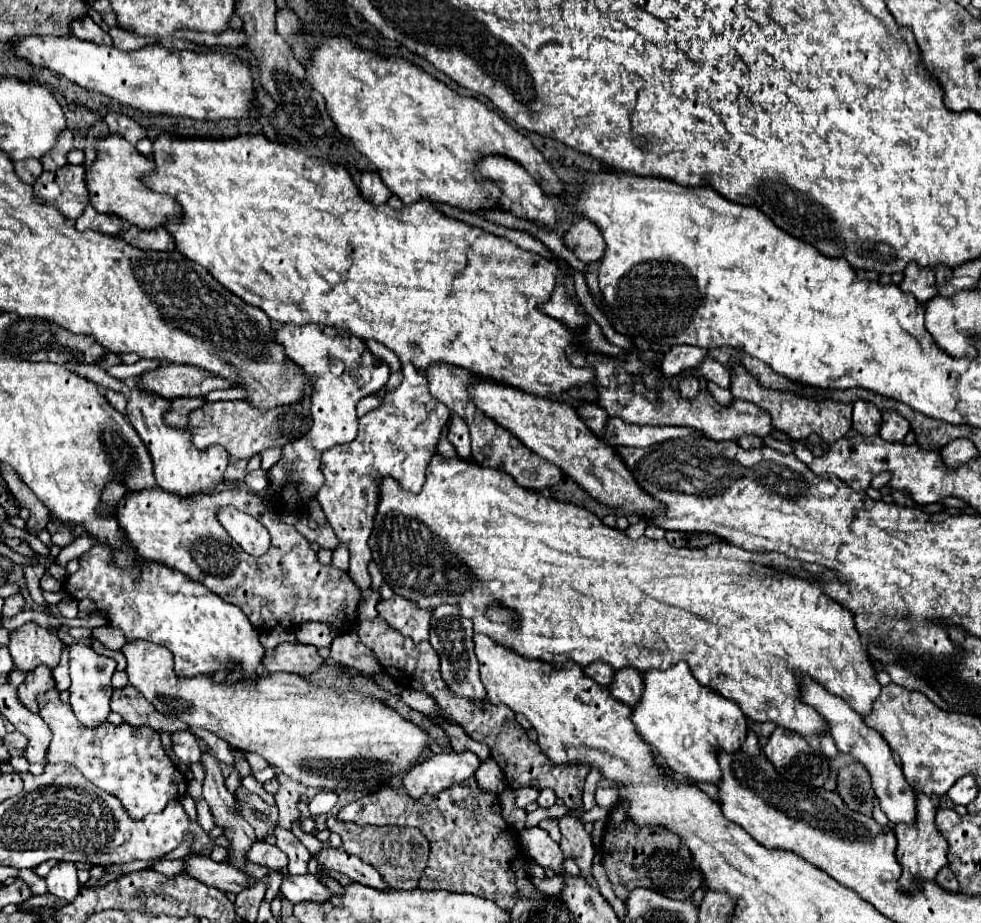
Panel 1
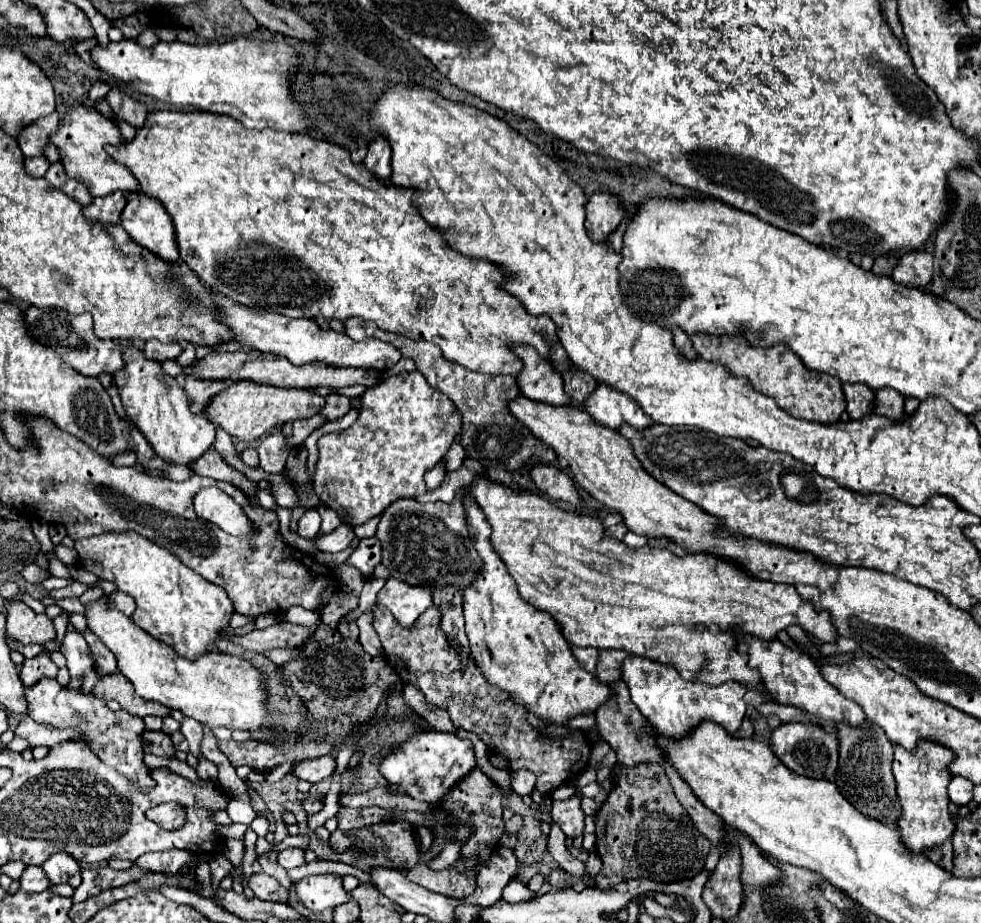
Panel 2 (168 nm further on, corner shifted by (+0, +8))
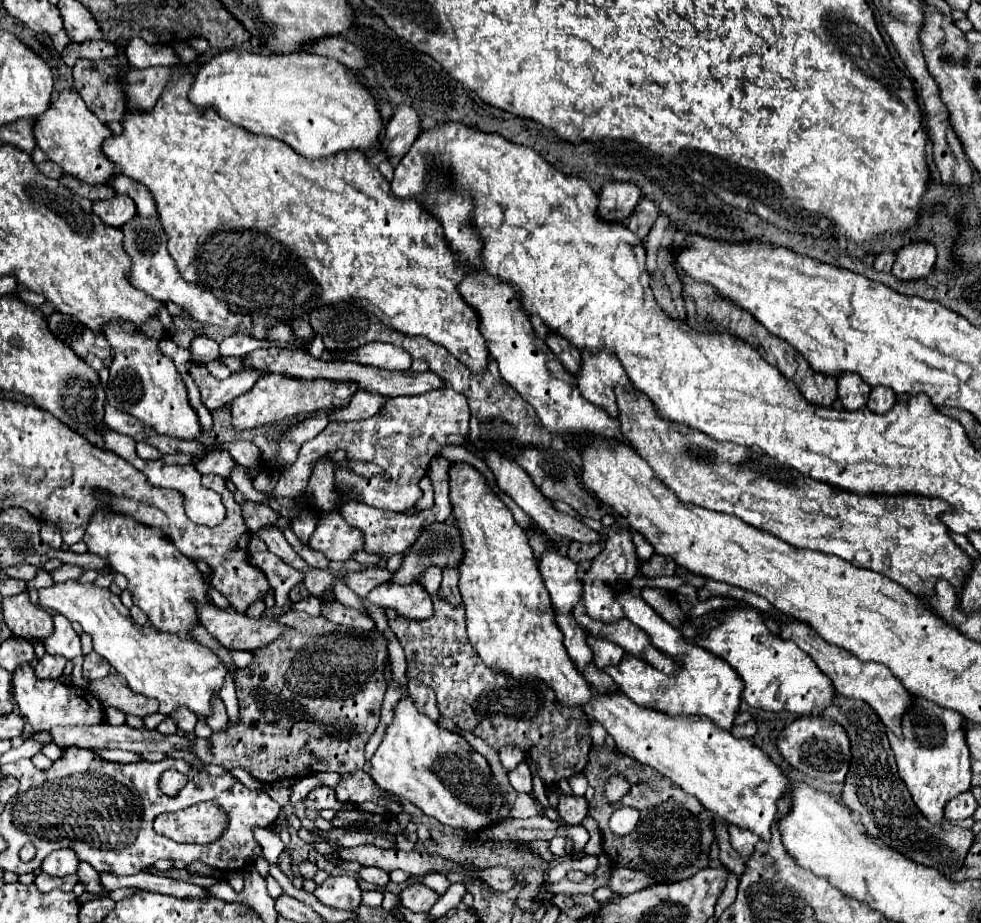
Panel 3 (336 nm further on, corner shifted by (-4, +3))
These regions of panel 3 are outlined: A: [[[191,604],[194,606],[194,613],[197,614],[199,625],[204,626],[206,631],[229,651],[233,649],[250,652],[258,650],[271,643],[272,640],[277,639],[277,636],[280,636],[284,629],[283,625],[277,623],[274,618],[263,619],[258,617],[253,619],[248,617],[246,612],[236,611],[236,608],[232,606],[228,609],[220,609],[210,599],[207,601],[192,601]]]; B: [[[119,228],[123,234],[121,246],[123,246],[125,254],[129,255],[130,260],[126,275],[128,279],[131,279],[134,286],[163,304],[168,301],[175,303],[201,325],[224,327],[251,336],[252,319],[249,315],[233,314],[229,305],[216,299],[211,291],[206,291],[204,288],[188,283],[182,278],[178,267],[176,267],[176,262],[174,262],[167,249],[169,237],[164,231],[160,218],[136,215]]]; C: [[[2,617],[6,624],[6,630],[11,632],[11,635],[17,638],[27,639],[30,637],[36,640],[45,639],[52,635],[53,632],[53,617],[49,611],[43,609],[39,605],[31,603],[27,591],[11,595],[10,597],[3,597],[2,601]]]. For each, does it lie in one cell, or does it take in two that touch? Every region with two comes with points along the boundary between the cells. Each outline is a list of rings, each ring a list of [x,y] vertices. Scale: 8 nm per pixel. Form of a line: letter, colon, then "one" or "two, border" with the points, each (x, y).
A: one
B: one
C: one

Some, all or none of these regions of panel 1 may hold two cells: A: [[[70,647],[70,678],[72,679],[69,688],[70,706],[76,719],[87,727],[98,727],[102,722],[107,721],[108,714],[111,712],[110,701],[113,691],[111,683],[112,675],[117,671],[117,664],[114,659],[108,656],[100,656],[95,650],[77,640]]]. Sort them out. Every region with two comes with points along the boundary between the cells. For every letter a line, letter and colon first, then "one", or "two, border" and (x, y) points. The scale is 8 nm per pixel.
A: one

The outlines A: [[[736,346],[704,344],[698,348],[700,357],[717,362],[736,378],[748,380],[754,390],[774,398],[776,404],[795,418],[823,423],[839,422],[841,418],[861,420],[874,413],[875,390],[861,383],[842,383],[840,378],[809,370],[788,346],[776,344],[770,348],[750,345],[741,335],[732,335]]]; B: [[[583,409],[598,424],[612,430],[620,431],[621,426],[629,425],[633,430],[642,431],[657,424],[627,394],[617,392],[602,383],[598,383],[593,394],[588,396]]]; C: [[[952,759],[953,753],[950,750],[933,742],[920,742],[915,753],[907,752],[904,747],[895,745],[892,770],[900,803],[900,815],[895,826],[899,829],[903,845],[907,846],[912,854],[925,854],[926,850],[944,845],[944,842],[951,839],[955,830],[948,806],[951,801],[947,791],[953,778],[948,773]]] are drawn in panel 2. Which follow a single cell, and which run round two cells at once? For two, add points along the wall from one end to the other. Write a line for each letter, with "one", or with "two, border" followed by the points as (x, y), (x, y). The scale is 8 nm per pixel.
A: two, border (843, 383), (841, 390), (845, 398), (846, 407), (844, 412), (846, 415)
B: one
C: one

